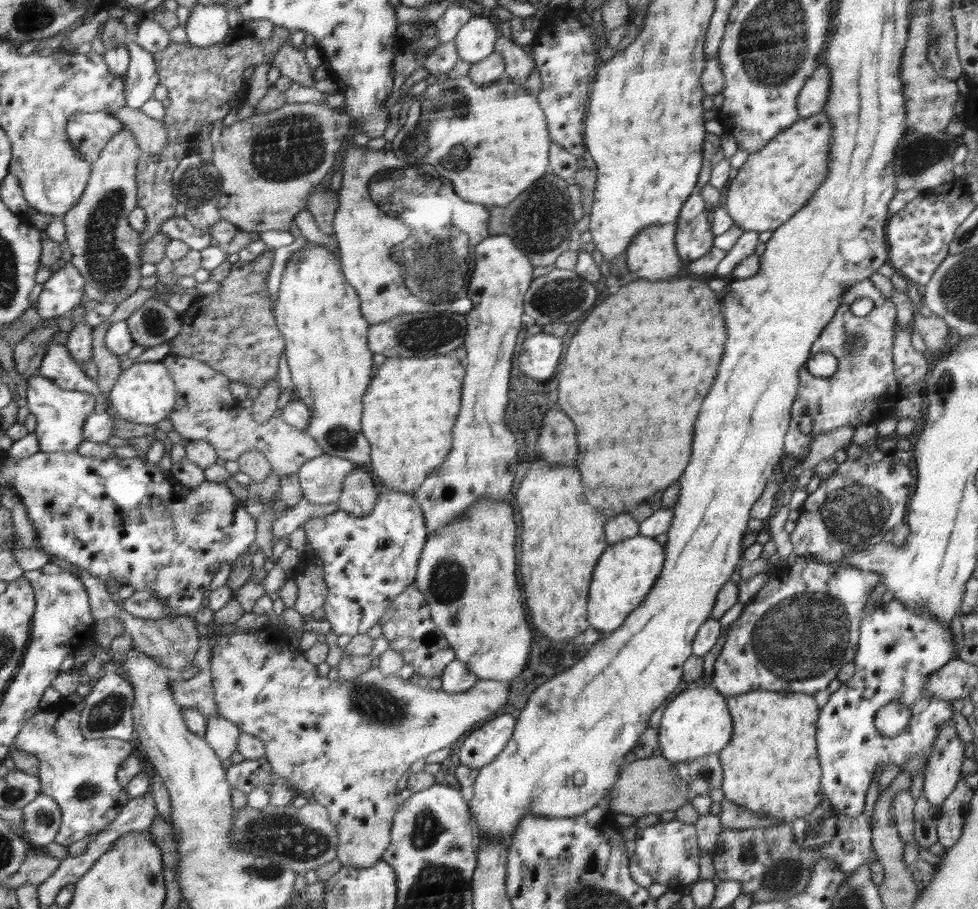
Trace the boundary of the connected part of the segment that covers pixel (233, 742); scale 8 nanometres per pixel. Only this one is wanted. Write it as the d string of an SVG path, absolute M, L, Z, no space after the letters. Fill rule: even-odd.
M218 715L209 717L208 732L204 737L211 742L221 759L228 760L232 754L239 752L239 740L243 733L238 723Z

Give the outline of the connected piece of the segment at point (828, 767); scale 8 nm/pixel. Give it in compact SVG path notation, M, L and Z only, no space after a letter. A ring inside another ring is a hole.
M892 599L883 606L874 609L866 616L859 626L858 652L853 663L856 673L846 683L842 683L832 693L824 705L824 714L818 720L818 757L824 762L824 794L830 800L835 814L846 816L862 815L866 790L876 774L876 768L884 768L888 764L903 766L911 756L931 756L931 750L943 726L952 718L952 702L929 697L925 693L928 677L940 671L947 662L952 660L956 647L950 626L930 613L923 613L906 606L900 599ZM892 701L905 704L911 710L907 727L898 736L888 738L882 736L873 726L873 718L882 708Z

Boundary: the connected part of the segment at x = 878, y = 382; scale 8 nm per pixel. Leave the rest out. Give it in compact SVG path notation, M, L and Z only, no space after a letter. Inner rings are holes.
M870 279L860 281L860 286L851 287L852 290L847 290L848 294L843 294L844 306L839 306L840 310L836 309L832 326L824 330L816 346L811 346L812 355L829 352L838 359L836 374L821 379L810 374L805 366L804 370L799 370L800 394L796 395L796 406L792 406L792 430L787 431L786 440L786 455L799 460L808 456L813 436L828 434L842 426L856 428L863 424L880 423L890 418L896 402L900 400L896 392L900 390L901 384L894 365L896 305L884 298L883 291ZM859 298L870 298L874 302L872 311L864 317L853 315L850 311L850 305ZM804 414L812 419L811 436L800 432L800 419Z

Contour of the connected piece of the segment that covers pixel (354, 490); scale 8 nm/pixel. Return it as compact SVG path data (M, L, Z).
M356 466L344 479L343 489L337 500L339 508L358 517L372 512L380 493L378 485L369 469Z

